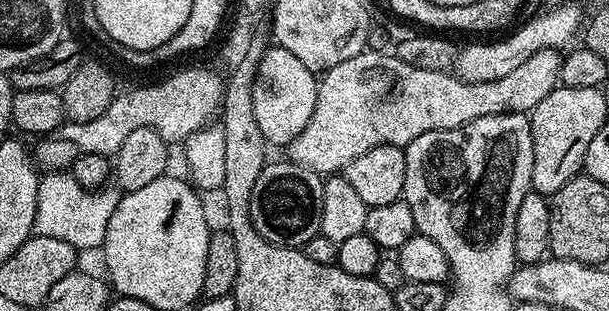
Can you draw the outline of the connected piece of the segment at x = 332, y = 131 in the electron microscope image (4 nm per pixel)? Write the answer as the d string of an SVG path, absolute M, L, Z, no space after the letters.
M546 48L537 54L533 54L522 66L517 66L517 70L505 74L505 78L493 78L493 82L465 82L460 76L454 75L450 71L417 70L417 66L409 66L409 62L401 62L401 58L397 58L393 54L387 53L386 56L383 52L371 51L364 50L361 54L357 54L357 58L348 58L346 62L341 62L341 66L333 66L329 71L322 73L319 80L319 89L317 90L317 106L313 106L313 118L309 118L309 126L305 126L305 130L301 130L301 134L297 134L297 138L293 138L293 142L286 145L285 148L286 155L292 164L300 164L320 174L339 174L349 166L349 162L353 162L353 158L361 158L361 154L365 154L368 150L373 150L377 146L392 144L398 148L403 148L409 142L413 142L413 138L421 138L421 134L440 132L440 130L453 130L465 126L477 118L485 118L493 114L505 114L506 112L530 114L537 106L537 102L541 102L541 98L545 98L545 94L552 92L559 84L561 56L554 48Z

